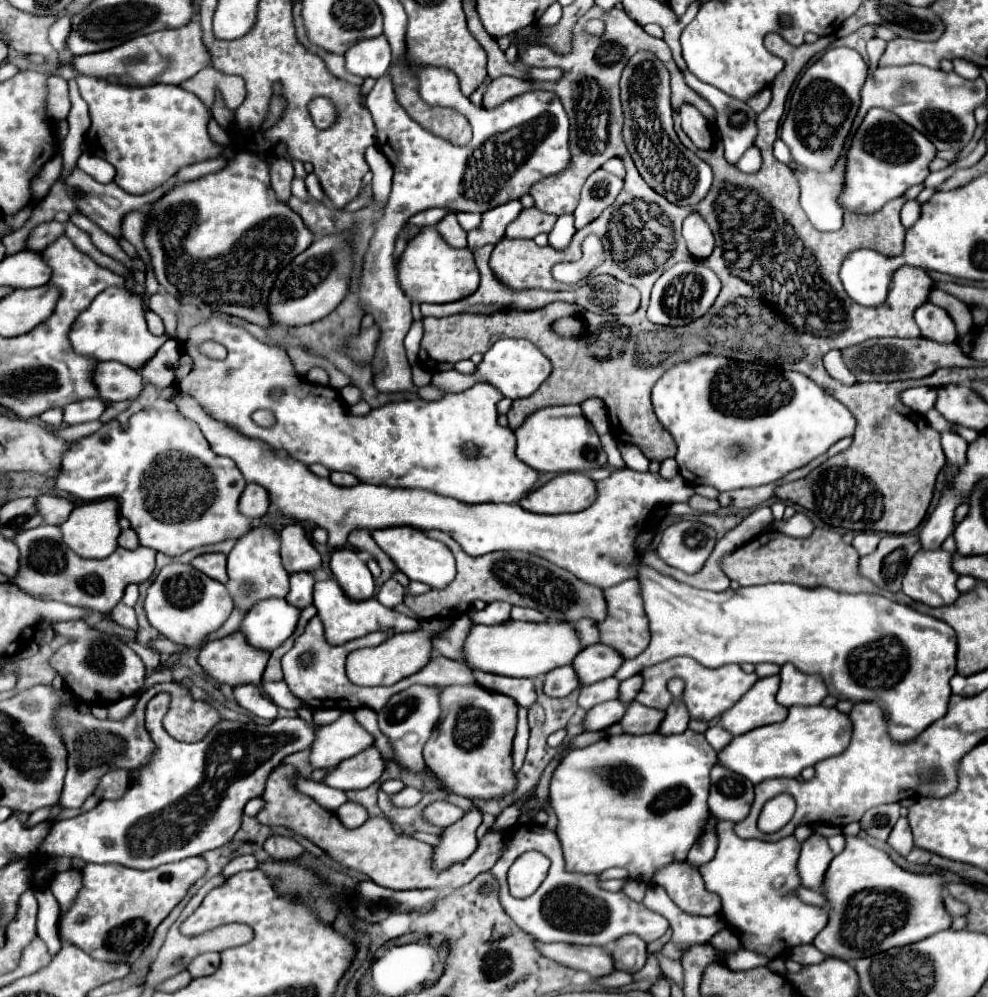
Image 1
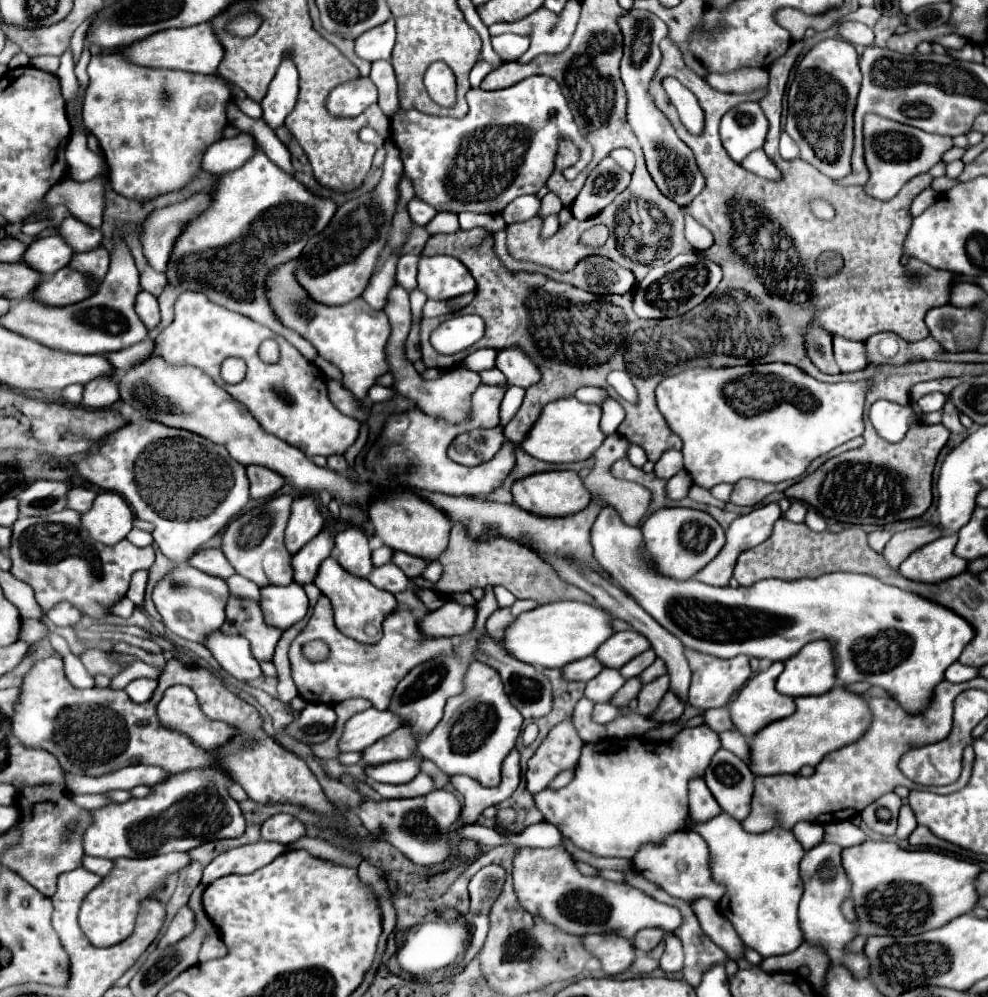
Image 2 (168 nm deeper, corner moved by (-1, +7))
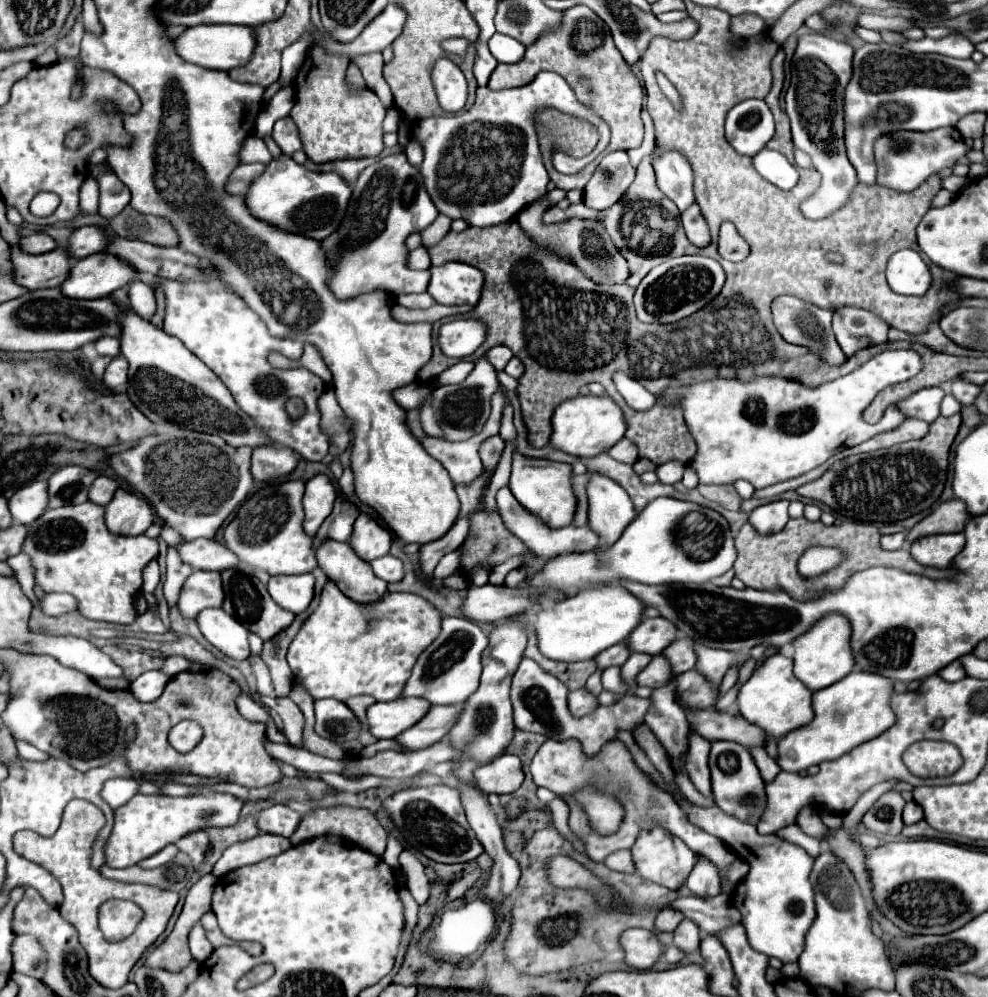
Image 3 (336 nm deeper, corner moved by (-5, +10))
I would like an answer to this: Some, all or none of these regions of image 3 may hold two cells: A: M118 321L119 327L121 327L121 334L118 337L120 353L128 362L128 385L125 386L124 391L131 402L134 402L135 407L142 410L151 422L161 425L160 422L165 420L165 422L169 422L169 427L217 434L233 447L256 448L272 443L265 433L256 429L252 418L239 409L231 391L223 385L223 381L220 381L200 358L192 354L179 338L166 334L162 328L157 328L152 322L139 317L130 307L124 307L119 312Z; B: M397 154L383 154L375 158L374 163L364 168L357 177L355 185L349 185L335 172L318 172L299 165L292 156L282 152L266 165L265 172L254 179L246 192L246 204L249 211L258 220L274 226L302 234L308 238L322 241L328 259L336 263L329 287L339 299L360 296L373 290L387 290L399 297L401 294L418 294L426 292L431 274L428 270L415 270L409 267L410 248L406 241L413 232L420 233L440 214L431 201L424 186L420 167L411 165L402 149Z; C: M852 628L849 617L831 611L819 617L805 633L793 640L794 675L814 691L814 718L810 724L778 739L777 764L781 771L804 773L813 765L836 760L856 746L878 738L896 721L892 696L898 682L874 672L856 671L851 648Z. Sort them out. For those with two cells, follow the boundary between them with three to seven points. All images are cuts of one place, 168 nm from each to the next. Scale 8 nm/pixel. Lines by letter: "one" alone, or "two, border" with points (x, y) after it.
A: one
B: two, border (352, 185), (347, 212), (340, 221), (339, 227), (321, 240)
C: two, border (854, 667), (842, 678), (814, 691)

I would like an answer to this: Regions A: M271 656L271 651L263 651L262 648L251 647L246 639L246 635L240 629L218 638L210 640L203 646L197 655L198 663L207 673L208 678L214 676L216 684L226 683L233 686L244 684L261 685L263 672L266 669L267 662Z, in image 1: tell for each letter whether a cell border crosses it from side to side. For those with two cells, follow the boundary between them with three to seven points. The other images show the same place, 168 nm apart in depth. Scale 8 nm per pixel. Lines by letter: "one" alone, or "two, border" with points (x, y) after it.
A: one

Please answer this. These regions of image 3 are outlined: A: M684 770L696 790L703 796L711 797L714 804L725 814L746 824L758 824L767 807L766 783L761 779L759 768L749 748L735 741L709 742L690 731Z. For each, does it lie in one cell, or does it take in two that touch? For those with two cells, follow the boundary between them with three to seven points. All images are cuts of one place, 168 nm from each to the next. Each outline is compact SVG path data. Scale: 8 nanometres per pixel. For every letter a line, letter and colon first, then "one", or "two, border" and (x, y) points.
A: two, border (711, 742), (707, 758), (711, 796)

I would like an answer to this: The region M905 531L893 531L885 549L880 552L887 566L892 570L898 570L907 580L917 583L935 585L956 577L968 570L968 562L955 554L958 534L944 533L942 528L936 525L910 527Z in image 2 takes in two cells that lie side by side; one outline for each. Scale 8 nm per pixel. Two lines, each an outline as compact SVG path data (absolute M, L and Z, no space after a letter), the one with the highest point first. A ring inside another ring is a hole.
M936 525L910 527L905 531L893 531L885 549L880 552L887 566L892 570L898 570L903 561L916 549L924 547L927 543L942 537L943 530Z
M943 533L942 537L916 549L898 572L907 580L935 585L968 570L968 562L955 554L958 534Z

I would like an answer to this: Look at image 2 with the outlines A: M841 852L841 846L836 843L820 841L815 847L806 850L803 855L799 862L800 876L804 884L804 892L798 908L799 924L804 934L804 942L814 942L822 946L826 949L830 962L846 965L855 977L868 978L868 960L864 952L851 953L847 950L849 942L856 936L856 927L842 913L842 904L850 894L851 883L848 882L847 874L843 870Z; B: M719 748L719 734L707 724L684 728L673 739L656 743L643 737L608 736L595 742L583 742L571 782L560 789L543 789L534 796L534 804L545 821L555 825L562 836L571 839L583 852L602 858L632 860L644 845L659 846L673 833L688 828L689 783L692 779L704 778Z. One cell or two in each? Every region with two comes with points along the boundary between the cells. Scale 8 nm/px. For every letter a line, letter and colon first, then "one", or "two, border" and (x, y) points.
A: one
B: one

